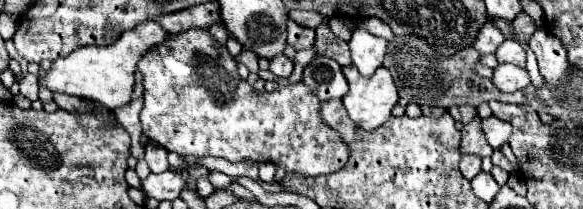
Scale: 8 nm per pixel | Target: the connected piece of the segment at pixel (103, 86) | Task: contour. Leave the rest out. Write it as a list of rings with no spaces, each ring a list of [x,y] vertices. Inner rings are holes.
[[[148,20],[136,28],[124,32],[110,46],[82,46],[76,48],[70,56],[54,62],[52,70],[42,78],[42,84],[52,92],[64,92],[78,98],[88,98],[104,104],[108,110],[126,106],[132,100],[134,90],[134,72],[140,58],[154,46],[160,46],[170,34],[160,28],[160,24]]]

